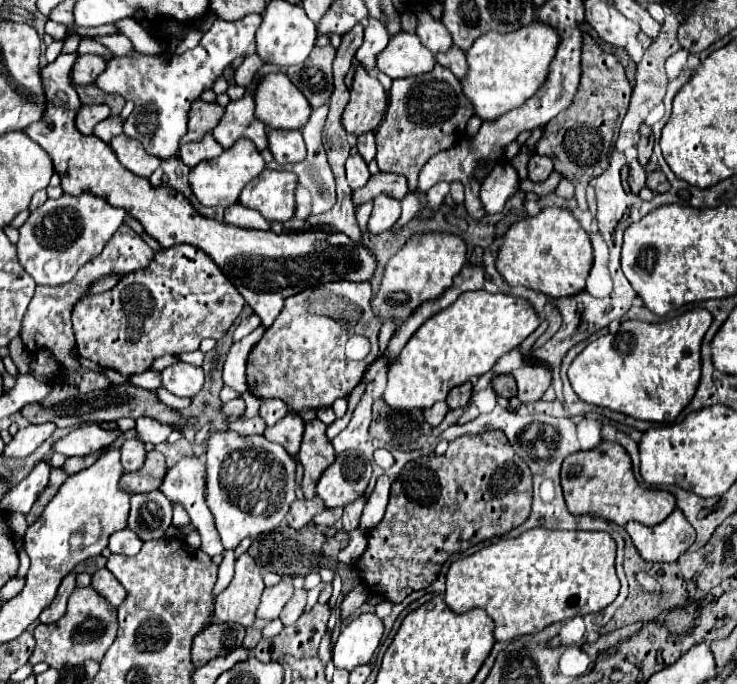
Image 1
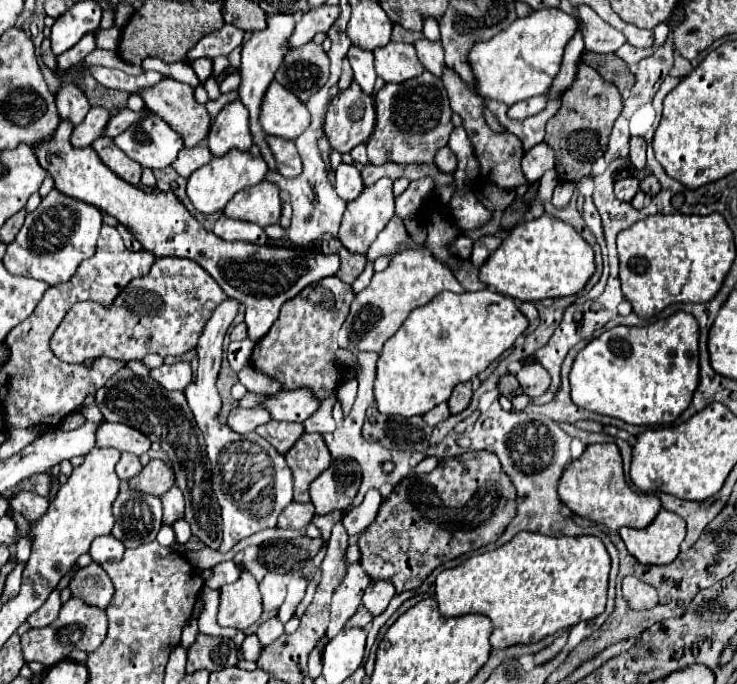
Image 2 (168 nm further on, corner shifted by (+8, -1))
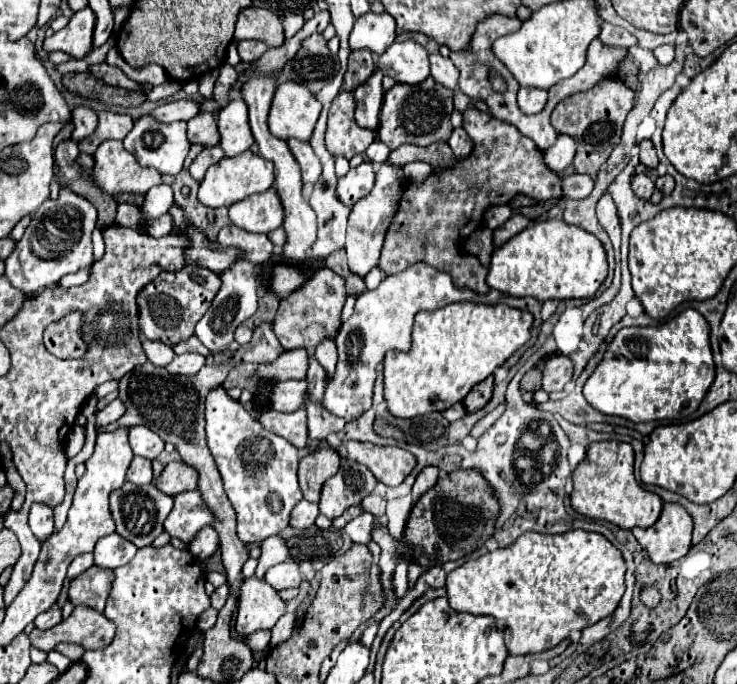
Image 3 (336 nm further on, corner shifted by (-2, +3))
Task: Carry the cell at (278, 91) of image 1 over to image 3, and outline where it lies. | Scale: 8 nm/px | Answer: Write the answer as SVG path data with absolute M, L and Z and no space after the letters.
M294 81L280 83L274 93L268 117L270 133L284 141L290 137L308 141L314 123L318 121L320 109L322 105L310 91L306 91L306 87Z

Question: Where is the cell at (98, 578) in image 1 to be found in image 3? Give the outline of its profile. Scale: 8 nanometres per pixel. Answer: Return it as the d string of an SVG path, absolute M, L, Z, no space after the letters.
M92 565L88 571L78 575L70 583L70 601L74 605L88 605L96 611L104 611L112 581L114 581L112 569Z

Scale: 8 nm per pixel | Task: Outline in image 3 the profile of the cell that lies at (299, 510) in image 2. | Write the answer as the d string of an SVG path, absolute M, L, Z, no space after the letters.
M302 499L294 509L292 509L292 515L290 515L290 525L296 527L296 529L306 529L306 527L312 527L316 517L318 517L320 509L316 503L310 503L306 499Z

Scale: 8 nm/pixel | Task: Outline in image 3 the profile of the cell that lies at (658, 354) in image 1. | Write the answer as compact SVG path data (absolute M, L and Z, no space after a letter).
M684 309L674 319L656 327L624 327L608 345L602 361L584 385L586 401L606 415L618 415L634 423L674 421L690 417L714 381L714 361L710 349L710 327L696 309Z

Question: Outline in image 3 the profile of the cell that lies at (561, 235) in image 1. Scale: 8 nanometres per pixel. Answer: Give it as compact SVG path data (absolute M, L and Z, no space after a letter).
M546 219L528 225L508 243L492 253L486 283L500 293L514 297L548 299L590 299L608 273L606 251L598 237L564 219Z

